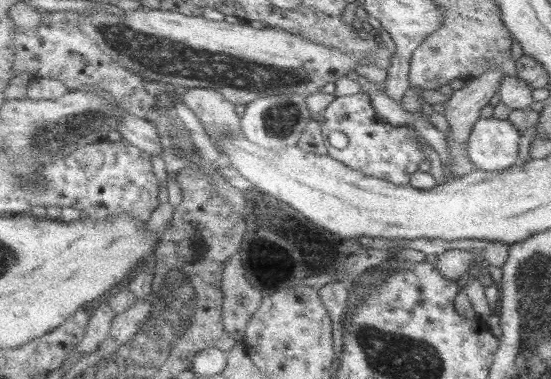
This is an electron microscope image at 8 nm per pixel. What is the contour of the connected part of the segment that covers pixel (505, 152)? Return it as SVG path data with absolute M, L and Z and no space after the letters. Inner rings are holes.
M480 118L469 138L468 156L476 169L496 172L519 163L522 133L508 119Z

